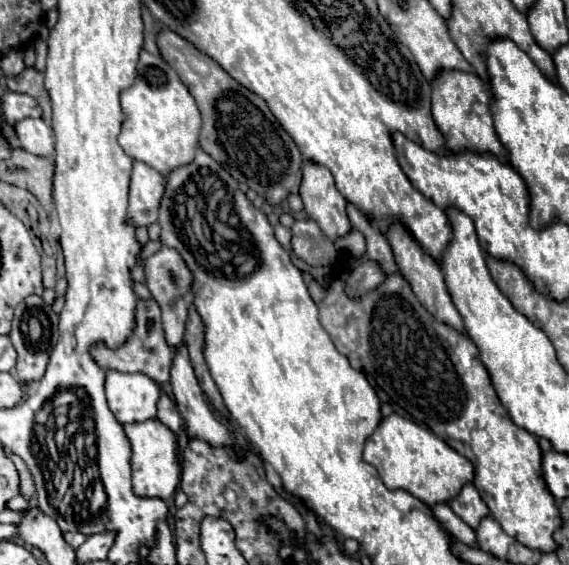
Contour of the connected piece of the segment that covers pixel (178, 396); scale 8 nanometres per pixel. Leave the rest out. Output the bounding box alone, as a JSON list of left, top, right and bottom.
[171,345,233,445]

